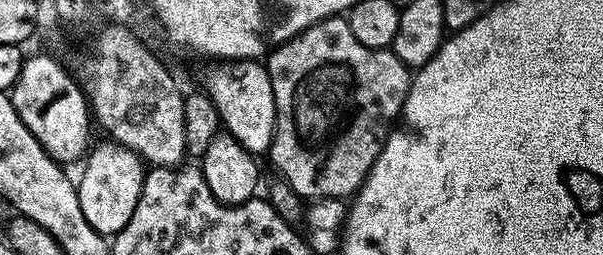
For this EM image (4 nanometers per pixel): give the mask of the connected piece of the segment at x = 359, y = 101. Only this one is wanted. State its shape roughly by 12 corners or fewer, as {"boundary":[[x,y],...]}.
{"boundary":[[346,18],[275,48],[269,160],[304,201],[354,196],[412,68]]}

